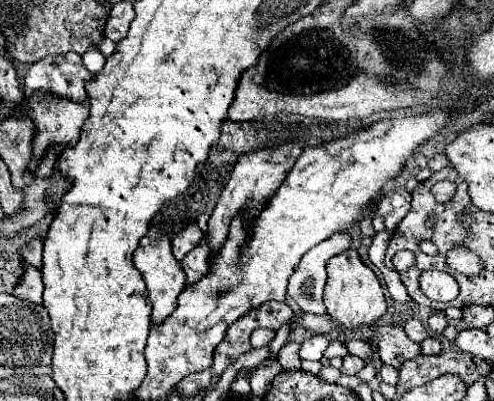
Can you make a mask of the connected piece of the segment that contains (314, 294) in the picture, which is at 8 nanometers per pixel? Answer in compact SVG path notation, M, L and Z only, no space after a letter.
M338 233L322 245L316 245L302 257L298 269L294 271L294 277L288 281L288 297L298 303L302 311L308 313L326 313L326 307L322 303L322 289L326 283L326 261L342 251L346 251L352 245L352 235Z

